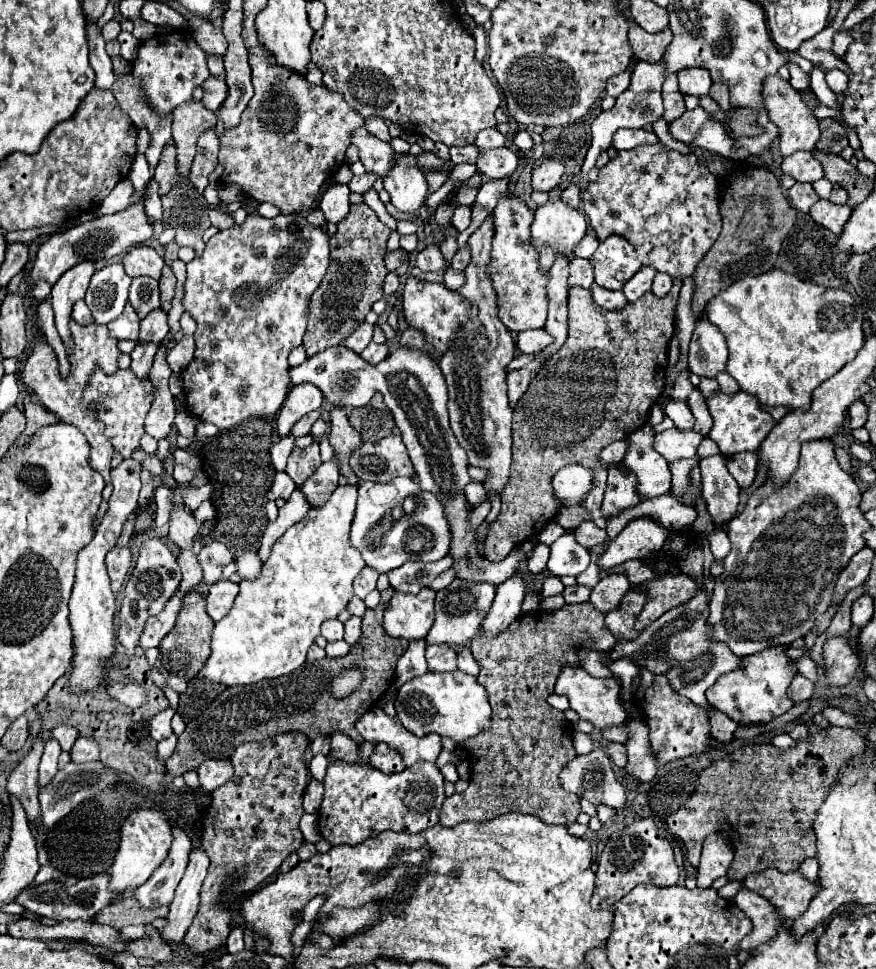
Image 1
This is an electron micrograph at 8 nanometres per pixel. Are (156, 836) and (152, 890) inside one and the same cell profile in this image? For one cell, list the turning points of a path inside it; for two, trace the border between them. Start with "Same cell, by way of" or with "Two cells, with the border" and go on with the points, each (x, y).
Two cells, with the border (132, 892), (132, 890), (144, 885), (144, 882), (147, 882), (148, 878), (152, 876), (153, 871), (168, 856), (173, 840), (173, 825), (176, 824)

